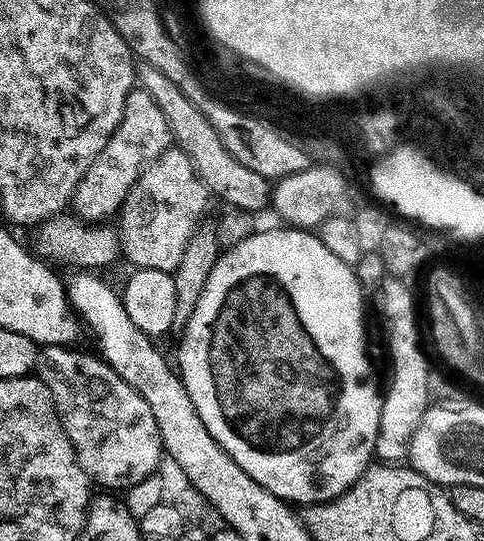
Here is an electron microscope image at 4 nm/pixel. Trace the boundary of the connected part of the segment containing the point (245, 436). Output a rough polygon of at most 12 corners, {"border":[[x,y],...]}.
{"border":[[314,232],[226,251],[181,331],[201,423],[288,503],[372,464],[364,286]]}

